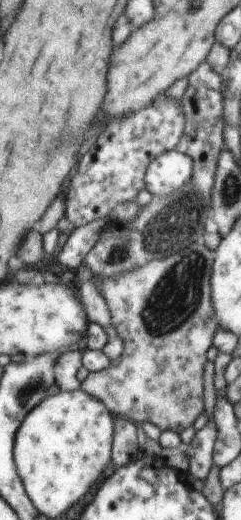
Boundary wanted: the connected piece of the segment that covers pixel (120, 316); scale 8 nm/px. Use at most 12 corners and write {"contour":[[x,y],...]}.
{"contour":[[212,252],[103,278],[122,342],[79,389],[180,433],[202,409]]}

